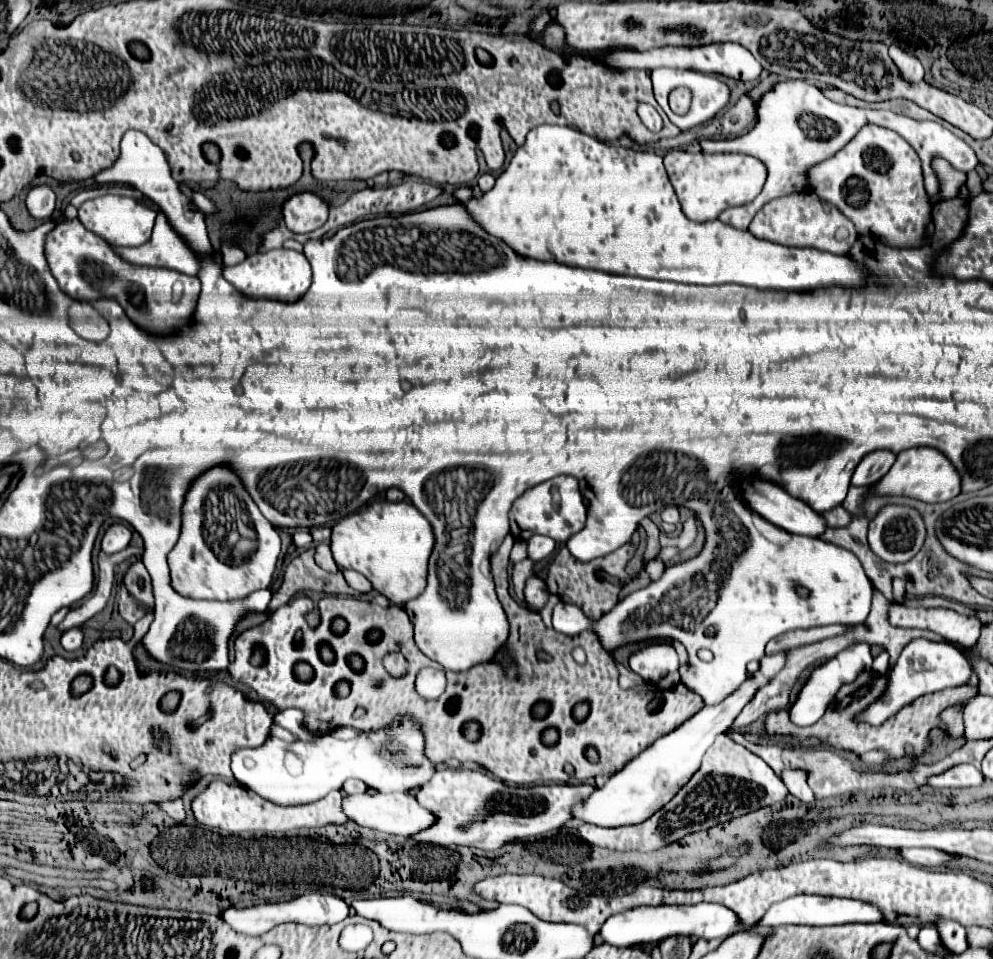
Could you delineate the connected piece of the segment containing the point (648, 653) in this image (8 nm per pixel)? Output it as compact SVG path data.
M653 643L653 645L647 645L639 651L635 651L629 657L629 667L645 681L657 685L667 675L679 671L679 657L677 657L673 645Z

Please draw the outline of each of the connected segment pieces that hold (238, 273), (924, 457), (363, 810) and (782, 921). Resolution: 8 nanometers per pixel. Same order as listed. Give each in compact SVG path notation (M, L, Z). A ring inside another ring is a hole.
M273 249L265 253L253 253L239 265L223 267L223 277L249 297L297 301L311 285L311 265L299 251Z
M915 447L915 449L905 449L897 455L897 461L889 469L889 473L875 483L869 493L877 495L907 495L921 499L925 503L943 503L961 493L961 477L957 475L957 469L949 459L939 449L933 447Z
M361 793L361 795L345 795L343 797L343 813L355 821L361 827L403 835L409 837L413 833L419 833L421 829L429 827L433 823L433 815L425 811L411 793Z
M795 895L781 903L775 903L759 925L845 925L845 923L879 923L885 921L883 911L877 905L855 901L855 899L839 899L839 897L821 897L821 895Z

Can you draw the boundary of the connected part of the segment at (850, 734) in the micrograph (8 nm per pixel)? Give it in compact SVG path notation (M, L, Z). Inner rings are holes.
M871 673L867 683L857 689L855 693L847 695L847 697L839 697L831 703L831 707L827 709L827 713L811 727L797 727L789 721L789 711L783 709L781 713L769 713L769 717L765 717L765 729L767 733L777 733L777 735L791 735L795 743L801 743L805 741L807 737L815 737L819 739L821 743L831 743L833 747L841 747L841 749L849 749L849 751L855 751L857 755L863 755L865 751L871 751L871 749L885 749L889 753L891 759L897 759L897 757L903 757L905 755L905 745L911 745L915 749L915 755L921 755L925 751L925 747L929 745L929 731L933 727L941 727L941 729L947 729L941 721L939 721L939 711L945 709L947 705L953 705L957 701L967 701L969 697L977 695L977 689L973 687L955 687L955 689L943 689L943 691L937 691L937 693L931 693L931 695L925 695L925 697L919 697L917 701L913 701L911 705L907 705L905 709L901 709L901 713L897 713L897 717L891 717L889 721L885 721L883 725L879 727L871 727L871 725L861 725L861 723L855 723L855 715L859 711L863 711L871 701L875 701L883 691L885 691L885 685L887 685L887 677L885 675L875 675Z

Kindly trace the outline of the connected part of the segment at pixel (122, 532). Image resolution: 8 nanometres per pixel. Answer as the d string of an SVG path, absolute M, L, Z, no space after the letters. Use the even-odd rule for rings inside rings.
M115 523L103 535L101 547L105 553L119 553L129 545L129 541L131 541L131 529L121 525L121 523Z

